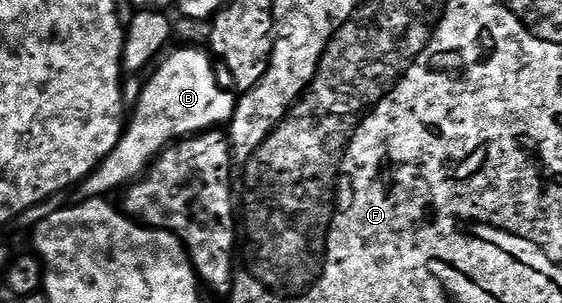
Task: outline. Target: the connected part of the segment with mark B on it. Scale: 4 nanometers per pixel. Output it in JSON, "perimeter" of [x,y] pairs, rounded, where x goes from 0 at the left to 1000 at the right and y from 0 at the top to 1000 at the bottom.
{"perimeter":[[[319,155],[311,172],[308,168],[274,224],[276,251],[256,281],[254,304],[247,314],[247,343],[240,353],[240,383],[235,393],[231,383],[219,449],[214,452],[201,505],[194,505],[194,518],[181,525],[176,548],[146,604],[139,607],[137,634],[141,630],[139,653],[142,660],[190,650],[196,647],[196,630],[205,630],[210,617],[224,620],[240,594],[253,591],[262,554],[274,538],[276,521],[306,472],[409,409],[411,389],[418,380],[422,314],[416,297],[402,300],[390,277],[390,261],[383,251],[384,211],[379,205],[377,185],[363,158],[361,172],[354,155]]]}

